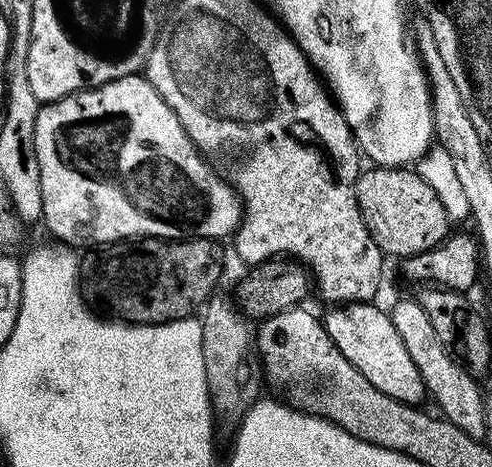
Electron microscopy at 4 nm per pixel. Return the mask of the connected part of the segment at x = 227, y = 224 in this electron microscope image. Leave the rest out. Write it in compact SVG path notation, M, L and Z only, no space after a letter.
M141 75L120 77L106 85L97 85L82 89L79 93L70 93L61 101L42 104L35 119L35 155L39 163L39 179L43 191L43 225L46 225L55 236L66 246L89 245L85 247L100 247L111 241L127 241L139 237L164 237L166 239L184 239L186 237L211 237L225 239L236 234L237 227L243 216L243 206L237 190L201 156L199 150L193 146L187 131L179 123L175 111L167 107L167 103L151 87L151 83Z

